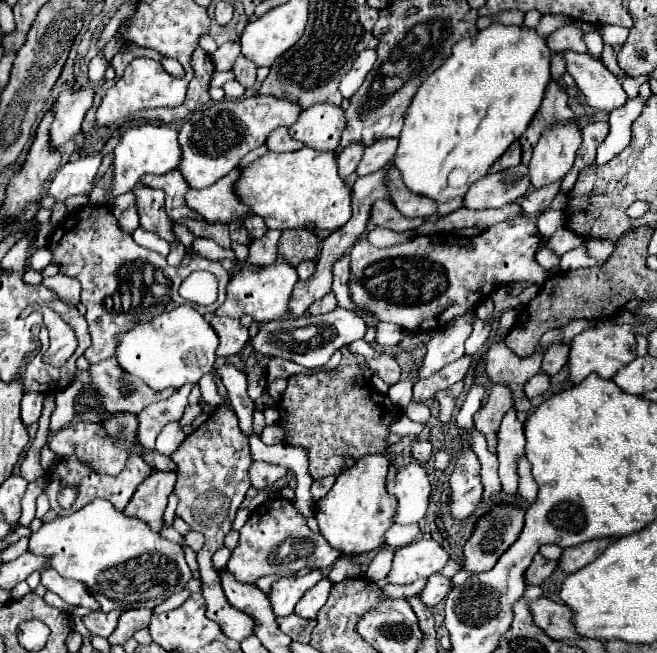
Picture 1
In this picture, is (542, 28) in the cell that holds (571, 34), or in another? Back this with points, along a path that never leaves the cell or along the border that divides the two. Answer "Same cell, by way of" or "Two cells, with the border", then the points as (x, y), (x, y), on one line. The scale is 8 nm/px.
Two cells, with the border (545, 38), (548, 37), (550, 34), (553, 34), (553, 31), (557, 31), (557, 29), (560, 29), (565, 25), (571, 24), (573, 21)

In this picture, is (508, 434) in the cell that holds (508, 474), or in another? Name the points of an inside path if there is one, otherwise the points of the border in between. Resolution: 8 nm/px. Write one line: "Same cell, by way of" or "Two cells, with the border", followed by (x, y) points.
Same cell, by way of (508, 454)

